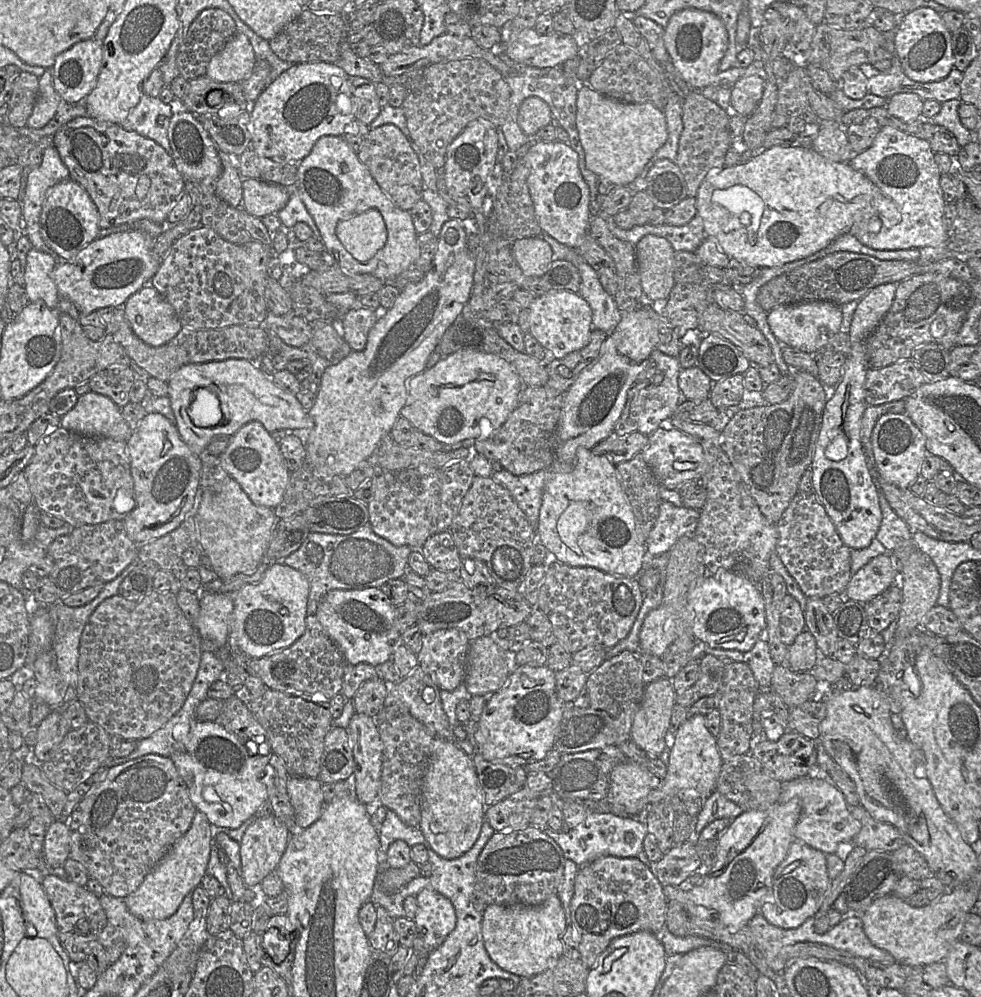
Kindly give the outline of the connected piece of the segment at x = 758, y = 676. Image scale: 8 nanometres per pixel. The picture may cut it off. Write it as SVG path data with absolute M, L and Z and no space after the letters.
M767 629L762 631L754 646L749 651L738 651L734 649L714 648L703 642L706 651L716 657L726 656L733 661L746 663L758 683L760 689L771 688L772 673L775 667L767 642Z

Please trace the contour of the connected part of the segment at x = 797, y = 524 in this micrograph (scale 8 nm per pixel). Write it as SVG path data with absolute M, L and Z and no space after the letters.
M798 491L776 525L778 530L776 553L788 572L798 583L802 592L807 597L819 598L832 593L843 595L852 576L850 563L851 549L843 543L816 493L814 491L809 493Z

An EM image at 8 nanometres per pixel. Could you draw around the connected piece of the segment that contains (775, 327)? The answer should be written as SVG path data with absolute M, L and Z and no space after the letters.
M810 301L783 305L768 312L768 324L776 338L786 346L817 354L840 331L842 311L840 305L828 301Z

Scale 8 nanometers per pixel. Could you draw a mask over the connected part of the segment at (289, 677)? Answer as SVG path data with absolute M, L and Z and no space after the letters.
M307 615L304 634L289 648L262 658L253 658L249 667L273 690L289 694L289 691L302 691L307 694L321 693L328 700L341 692L345 659L321 625L316 615Z

